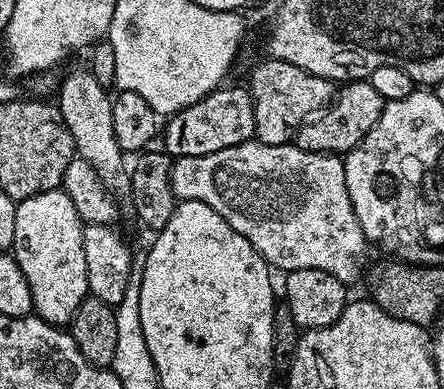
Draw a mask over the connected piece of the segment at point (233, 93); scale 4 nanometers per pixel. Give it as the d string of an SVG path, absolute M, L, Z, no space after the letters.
M221 86L209 96L204 96L198 102L186 106L181 112L174 113L173 116L167 117L165 126L162 128L162 140L164 136L163 151L169 156L175 158L178 156L201 156L202 154L214 154L218 150L226 150L230 146L247 144L255 137L254 130L254 106L252 105L252 93L247 87L228 88Z

